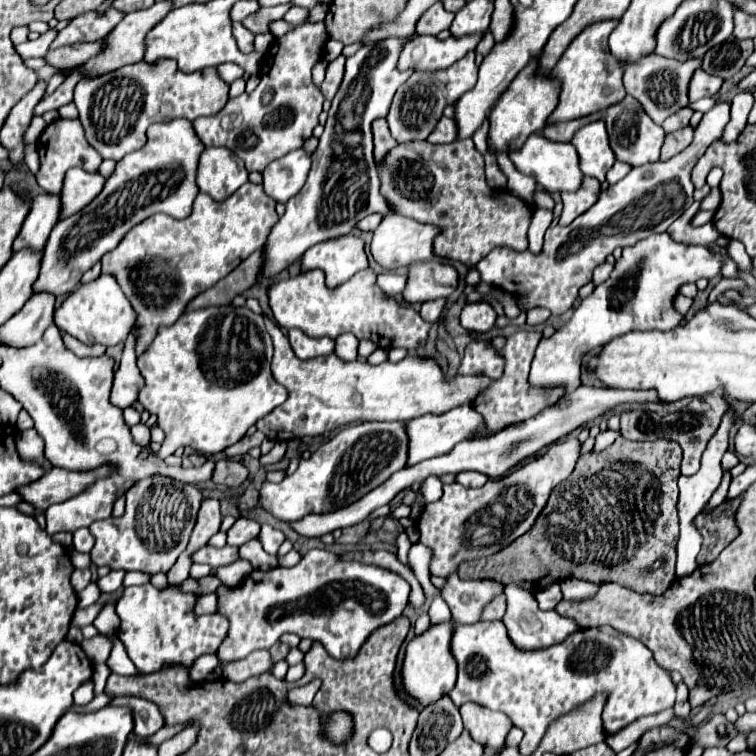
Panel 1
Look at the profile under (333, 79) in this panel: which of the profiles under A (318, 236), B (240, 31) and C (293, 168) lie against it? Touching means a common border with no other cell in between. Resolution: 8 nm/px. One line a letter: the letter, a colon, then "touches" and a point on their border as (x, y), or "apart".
A: touches (341, 79)
B: apart
C: apart

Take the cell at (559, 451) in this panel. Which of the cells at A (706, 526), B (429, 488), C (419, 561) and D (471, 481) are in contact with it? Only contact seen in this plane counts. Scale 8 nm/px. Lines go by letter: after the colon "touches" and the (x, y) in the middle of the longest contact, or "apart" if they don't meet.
A: apart
B: touches (438, 498)
C: touches (432, 556)
D: touches (471, 487)

